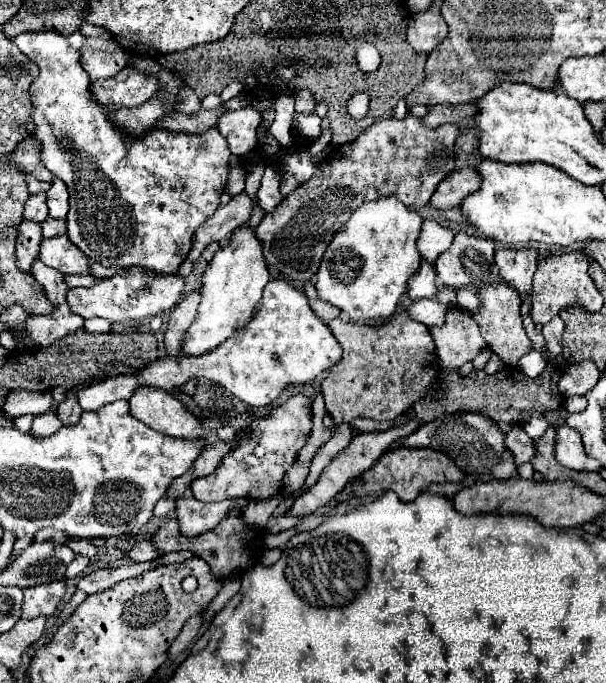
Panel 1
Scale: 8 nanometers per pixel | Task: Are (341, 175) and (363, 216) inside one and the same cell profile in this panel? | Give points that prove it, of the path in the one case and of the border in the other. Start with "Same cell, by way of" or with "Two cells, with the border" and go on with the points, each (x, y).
Two cells, with the border (314, 279), (330, 241), (332, 241), (334, 235), (346, 224), (352, 213), (364, 201), (378, 201), (381, 198), (396, 196), (406, 207), (417, 210)

